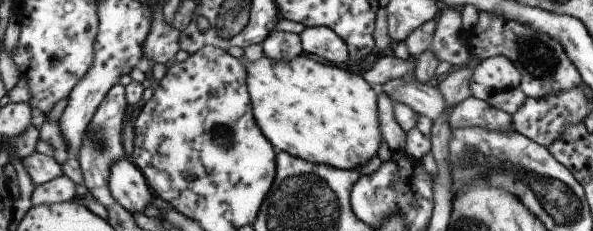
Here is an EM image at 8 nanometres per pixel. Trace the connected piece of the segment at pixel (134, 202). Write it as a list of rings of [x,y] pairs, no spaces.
[[[129,157],[117,159],[111,165],[109,189],[115,201],[132,214],[143,215],[147,206],[153,205],[156,197],[141,170]]]

